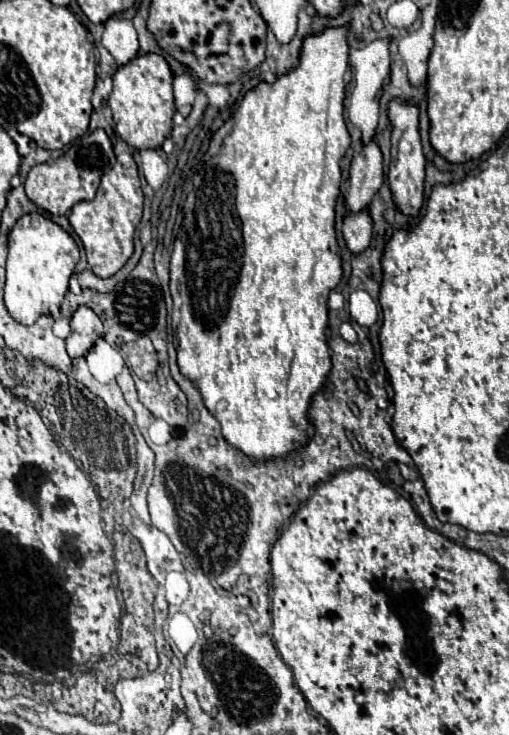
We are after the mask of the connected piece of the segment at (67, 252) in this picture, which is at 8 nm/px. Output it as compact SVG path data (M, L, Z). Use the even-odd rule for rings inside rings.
M25 214L9 232L7 254L7 284L5 306L19 324L35 324L37 318L51 312L51 306L61 306L69 292L69 278L79 262L79 248L75 240L55 222L43 214Z

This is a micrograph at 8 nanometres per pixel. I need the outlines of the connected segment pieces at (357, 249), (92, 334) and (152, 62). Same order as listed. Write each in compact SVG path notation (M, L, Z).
M367 210L361 214L349 214L343 222L343 238L351 254L361 254L371 240L371 216Z
M81 306L71 318L71 334L65 340L67 354L71 358L85 356L101 336L103 336L101 320L97 318L97 314L93 314L93 310Z
M139 54L129 64L121 66L113 76L113 90L107 100L117 136L131 146L133 150L161 148L163 140L171 134L173 128L173 74L159 54Z

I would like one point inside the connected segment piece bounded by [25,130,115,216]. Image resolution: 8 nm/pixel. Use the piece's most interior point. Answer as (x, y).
(55, 188)

